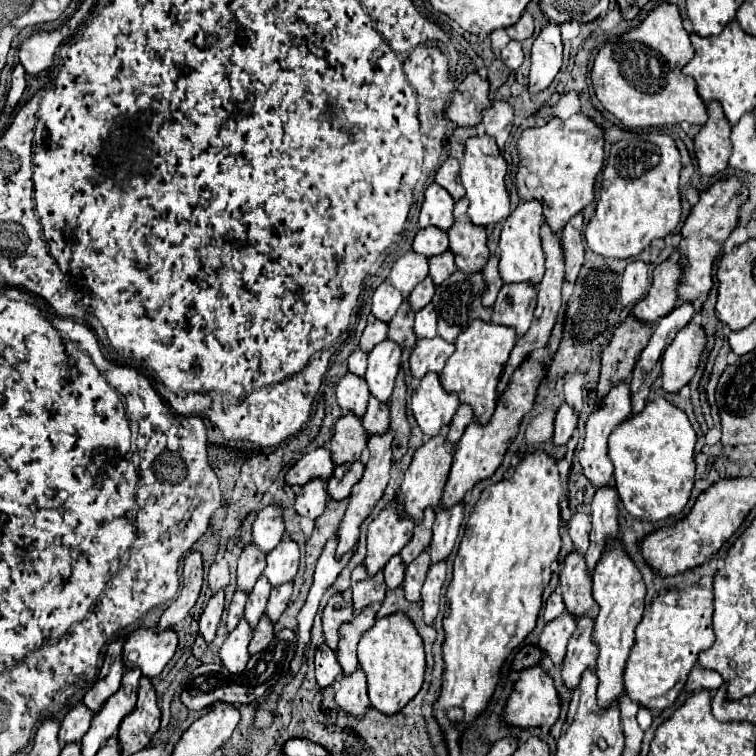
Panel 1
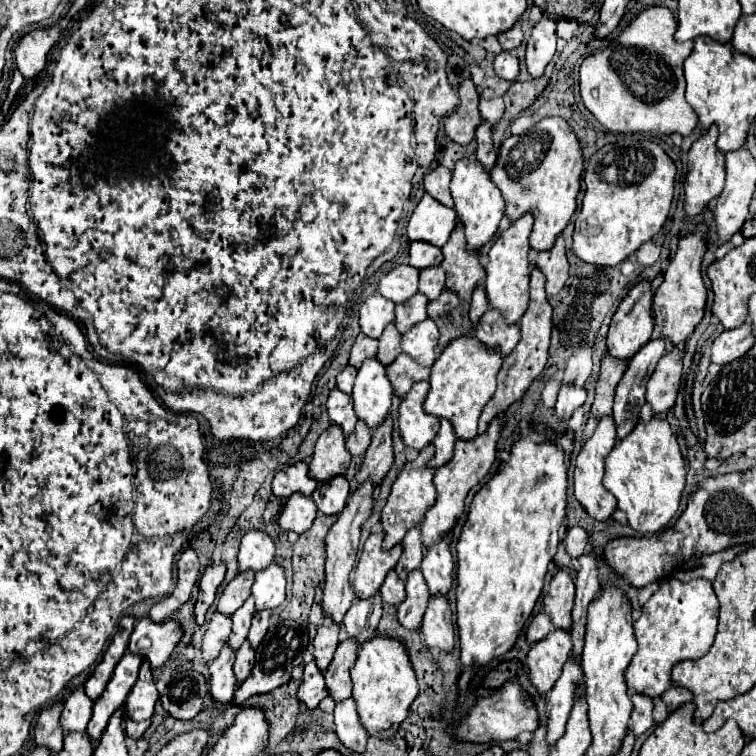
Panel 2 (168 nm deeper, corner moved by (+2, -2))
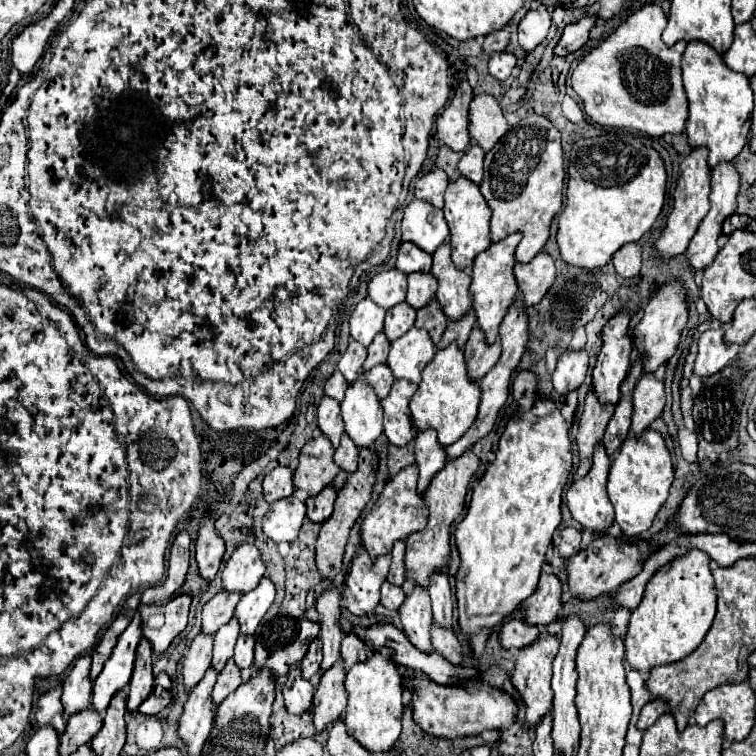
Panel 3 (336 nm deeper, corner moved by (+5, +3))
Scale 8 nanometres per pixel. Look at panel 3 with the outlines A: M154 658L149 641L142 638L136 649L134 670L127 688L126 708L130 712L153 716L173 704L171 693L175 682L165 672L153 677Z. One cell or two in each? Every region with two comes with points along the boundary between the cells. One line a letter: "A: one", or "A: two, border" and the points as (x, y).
A: two, border (154, 678), (151, 691), (140, 703), (137, 708), (138, 710)

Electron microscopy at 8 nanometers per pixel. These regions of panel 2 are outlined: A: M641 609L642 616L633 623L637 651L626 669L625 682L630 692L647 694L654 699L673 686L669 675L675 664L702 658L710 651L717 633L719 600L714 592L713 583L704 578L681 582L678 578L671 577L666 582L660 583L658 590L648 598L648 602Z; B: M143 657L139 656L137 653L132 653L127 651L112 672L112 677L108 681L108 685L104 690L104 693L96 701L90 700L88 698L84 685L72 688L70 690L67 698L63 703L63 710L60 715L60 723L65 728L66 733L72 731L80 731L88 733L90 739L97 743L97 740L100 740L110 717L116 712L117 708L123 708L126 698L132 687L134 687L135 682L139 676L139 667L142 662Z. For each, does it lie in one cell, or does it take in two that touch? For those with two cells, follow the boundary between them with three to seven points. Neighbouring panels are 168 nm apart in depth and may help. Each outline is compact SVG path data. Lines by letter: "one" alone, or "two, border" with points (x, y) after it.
A: one
B: two, border (93, 701), (91, 718), (87, 722), (86, 730)

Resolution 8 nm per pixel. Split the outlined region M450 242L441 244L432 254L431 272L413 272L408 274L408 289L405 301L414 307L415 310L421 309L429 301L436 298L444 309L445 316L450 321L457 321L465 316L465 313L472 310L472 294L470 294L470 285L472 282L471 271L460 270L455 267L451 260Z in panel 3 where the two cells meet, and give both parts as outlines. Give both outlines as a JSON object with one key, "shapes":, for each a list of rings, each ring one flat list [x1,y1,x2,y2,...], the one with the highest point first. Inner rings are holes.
{"shapes":[[[450,242,441,244,432,254,431,273,438,281,436,299,450,321,457,321,472,310,471,271,460,270,451,260]],[[410,273,408,274,408,289,405,301,415,310,419,310,436,298,437,289,438,281,433,273]]]}

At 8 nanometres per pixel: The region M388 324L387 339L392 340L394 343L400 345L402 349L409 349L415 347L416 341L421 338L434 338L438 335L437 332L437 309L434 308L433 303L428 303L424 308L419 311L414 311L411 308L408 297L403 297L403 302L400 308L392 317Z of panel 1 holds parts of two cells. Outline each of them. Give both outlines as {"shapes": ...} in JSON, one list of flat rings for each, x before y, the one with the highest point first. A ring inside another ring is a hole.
{"shapes":[[[403,297,400,308,388,322,387,339,400,345,402,349,415,347,416,341,419,339,414,333,416,311,411,308,408,297]],[[428,303,424,308,416,311,414,333,419,339,430,339,438,335,437,309,434,308,433,303]]]}

